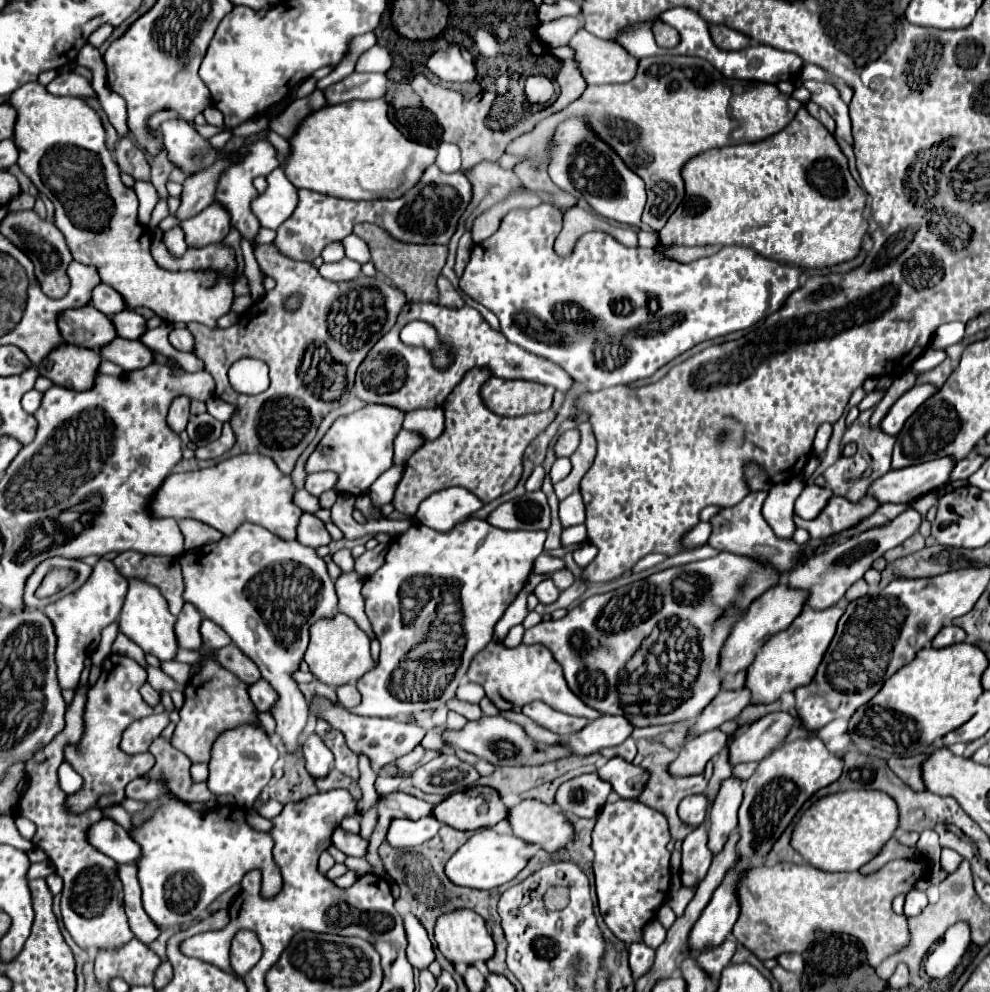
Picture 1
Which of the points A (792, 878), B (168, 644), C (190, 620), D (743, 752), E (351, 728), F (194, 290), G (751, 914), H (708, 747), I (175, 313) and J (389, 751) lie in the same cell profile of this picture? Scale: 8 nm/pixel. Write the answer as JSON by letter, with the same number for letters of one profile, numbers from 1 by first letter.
{"A":1,"B":2,"C":3,"D":4,"E":5,"F":6,"G":1,"H":7,"I":6,"J":5}

